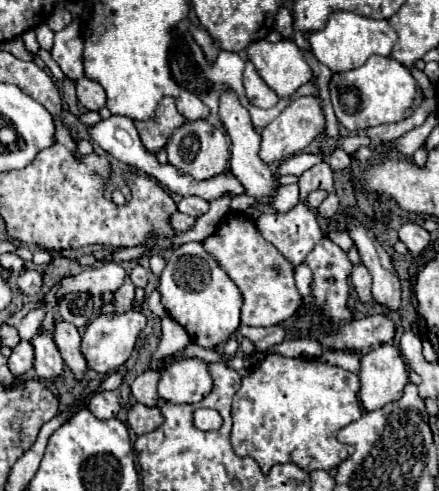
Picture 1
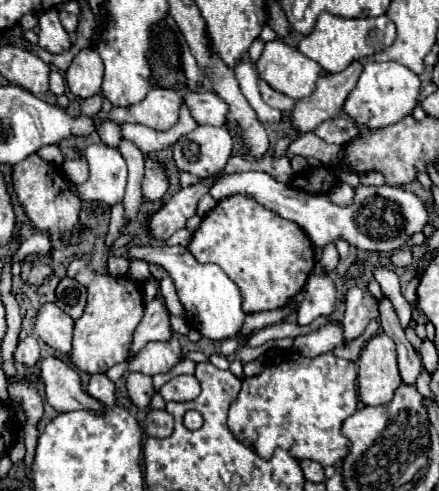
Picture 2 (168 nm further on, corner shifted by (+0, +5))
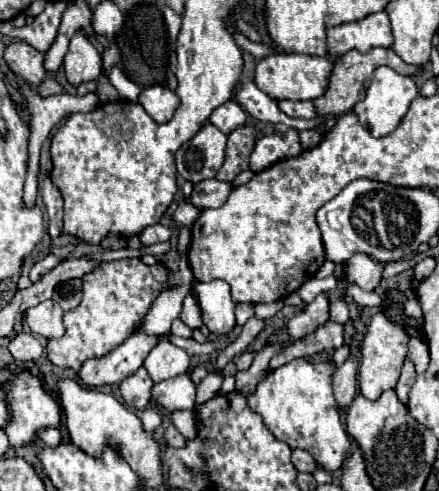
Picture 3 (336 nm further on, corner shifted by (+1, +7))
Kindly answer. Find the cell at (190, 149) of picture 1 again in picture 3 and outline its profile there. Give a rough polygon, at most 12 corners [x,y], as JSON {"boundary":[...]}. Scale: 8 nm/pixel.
{"boundary":[[205,123],[175,155],[191,183],[213,179],[227,135]]}

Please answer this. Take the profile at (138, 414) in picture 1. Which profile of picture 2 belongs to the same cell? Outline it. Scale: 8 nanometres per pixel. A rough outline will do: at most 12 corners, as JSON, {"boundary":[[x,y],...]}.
{"boundary":[[152,409],[146,417],[150,437],[168,437],[174,431],[174,417]]}

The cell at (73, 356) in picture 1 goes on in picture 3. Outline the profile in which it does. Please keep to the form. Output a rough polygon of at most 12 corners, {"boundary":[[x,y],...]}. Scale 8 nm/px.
{"boundary":[[51,299],[25,311],[31,333],[65,335],[63,309]]}

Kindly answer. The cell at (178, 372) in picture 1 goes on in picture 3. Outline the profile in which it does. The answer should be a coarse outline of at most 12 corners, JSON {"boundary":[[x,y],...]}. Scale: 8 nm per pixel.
{"boundary":[[189,375],[157,383],[151,395],[169,411],[195,405]]}

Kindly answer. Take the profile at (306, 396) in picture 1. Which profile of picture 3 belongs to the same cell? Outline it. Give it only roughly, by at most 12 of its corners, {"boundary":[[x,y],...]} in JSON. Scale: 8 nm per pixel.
{"boundary":[[297,357],[247,397],[275,439],[335,471],[349,455],[333,361]]}

